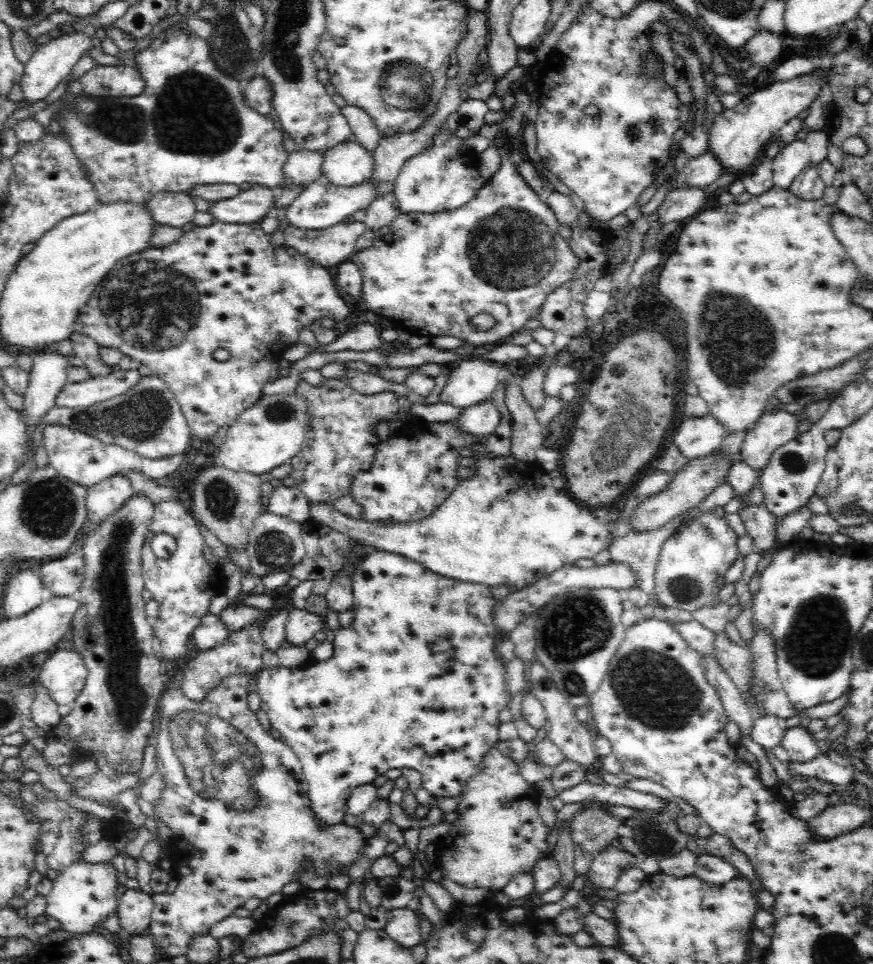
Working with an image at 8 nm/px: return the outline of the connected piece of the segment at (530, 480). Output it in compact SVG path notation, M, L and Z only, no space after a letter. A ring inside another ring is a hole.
M477 453L471 455L471 461L471 465L476 469L476 476L460 481L456 490L448 496L444 504L441 504L427 519L389 525L370 523L362 521L362 519L348 517L348 515L336 511L327 502L309 502L309 500L308 518L325 524L351 539L361 542L361 544L372 546L373 550L393 552L415 560L437 575L462 582L485 584L489 587L506 584L507 586L516 586L517 590L528 586L528 584L534 584L536 580L552 574L554 570L558 570L566 564L573 564L580 558L594 558L600 549L606 546L611 554L611 560L630 567L632 575L634 575L634 584L649 595L647 603L653 607L656 616L676 629L691 649L705 654L705 656L714 656L712 631L704 628L694 619L681 624L667 620L666 616L661 613L663 607L659 604L655 594L655 568L660 548L664 544L664 540L668 538L668 534L680 526L682 515L673 518L658 530L642 534L629 532L623 537L618 537L617 540L612 540L608 537L608 525L604 522L598 523L590 512L592 509L578 506L578 503L572 502L572 498L566 492L554 490L553 481L548 478L547 472L535 462L527 463L516 460L512 455L497 457L492 454L490 459L486 459L478 456Z

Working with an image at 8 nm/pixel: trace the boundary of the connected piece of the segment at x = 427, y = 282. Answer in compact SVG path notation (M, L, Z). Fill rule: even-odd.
M498 132L494 139L490 140L490 145L494 145L500 157L500 166L498 170L486 181L476 192L474 196L464 206L454 210L444 210L444 212L404 212L400 213L388 226L383 226L375 230L375 237L372 245L355 251L349 257L350 262L356 263L362 275L362 288L360 288L360 297L364 300L365 308L372 310L381 317L386 316L396 329L403 329L417 335L418 337L434 338L438 336L451 336L462 339L465 343L475 346L499 344L508 341L519 331L523 330L526 320L534 316L539 306L544 302L550 292L555 291L561 284L575 280L577 277L577 268L579 258L573 253L569 247L568 240L562 238L558 233L559 222L551 208L540 198L538 193L530 188L520 173L518 172L518 163L513 161L516 145L511 144L509 138L505 138L505 134ZM384 234L392 234L394 240L390 242L384 241ZM479 314L492 315L495 326L489 330L480 331L474 329L471 320Z

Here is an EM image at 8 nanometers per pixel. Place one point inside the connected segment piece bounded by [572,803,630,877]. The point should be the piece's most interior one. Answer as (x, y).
(592, 830)

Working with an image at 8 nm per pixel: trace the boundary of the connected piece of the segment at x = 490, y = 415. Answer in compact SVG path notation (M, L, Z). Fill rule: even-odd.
M493 400L468 406L459 416L459 428L468 434L487 436L492 434L501 421L501 414L493 404Z

